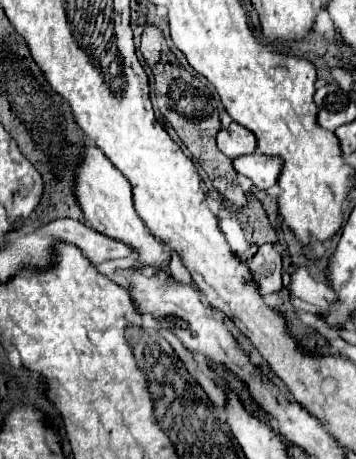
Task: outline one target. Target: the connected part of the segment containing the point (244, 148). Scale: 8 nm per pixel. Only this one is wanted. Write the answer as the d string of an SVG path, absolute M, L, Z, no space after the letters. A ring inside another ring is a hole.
M231 122L227 128L221 128L217 134L217 146L219 150L229 156L231 160L243 154L251 154L257 150L257 138L253 138L253 132L237 122Z

